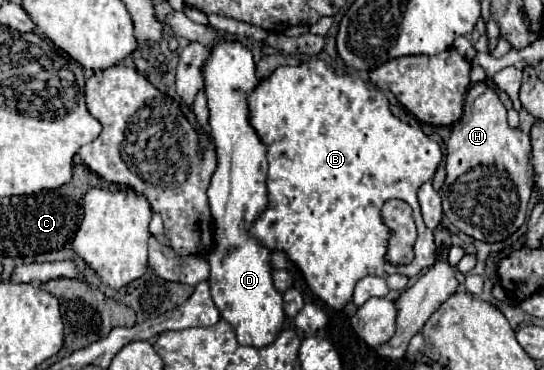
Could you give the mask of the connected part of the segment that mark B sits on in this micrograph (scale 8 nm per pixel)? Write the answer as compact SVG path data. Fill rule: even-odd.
M309 59L305 61L303 65L299 67L279 67L275 69L267 79L263 79L255 91L251 93L249 97L249 111L251 111L251 125L255 127L257 135L261 137L261 141L267 145L267 159L269 159L269 173L267 173L267 191L269 191L269 207L267 211L261 213L261 217L253 223L251 227L251 235L255 239L259 239L263 245L267 245L269 249L273 251L283 251L287 253L287 257L301 269L305 281L309 283L311 291L321 299L325 301L329 307L333 309L343 309L347 303L351 303L351 295L353 295L353 287L359 279L367 277L367 275L377 275L377 277L383 277L387 279L389 275L393 273L401 273L401 275L407 275L407 277L413 277L417 275L419 271L431 267L435 263L435 241L433 241L433 231L429 231L421 219L421 211L419 211L419 203L417 203L417 189L421 187L421 183L433 179L435 175L435 169L441 161L441 147L431 141L421 129L413 129L411 125L399 121L391 109L389 109L389 101L387 97L375 89L375 87L369 87L361 77L357 75L337 75L325 61L321 59ZM387 199L403 199L411 205L413 213L415 213L415 225L417 225L417 257L413 263L409 263L407 267L393 267L389 263L383 261L383 255L385 255L385 245L387 245L387 237L389 237L389 229L383 225L381 221L381 207Z

